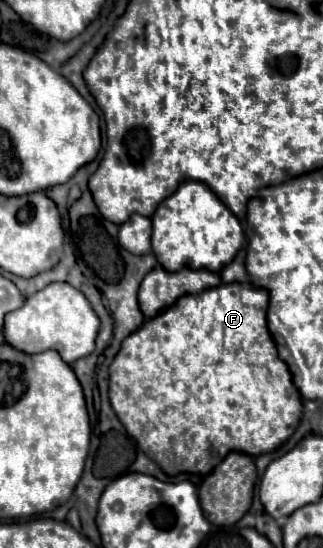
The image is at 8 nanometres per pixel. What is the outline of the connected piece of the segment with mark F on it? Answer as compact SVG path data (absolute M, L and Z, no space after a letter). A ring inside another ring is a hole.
M220 284L216 288L208 288L200 294L188 294L176 300L176 304L172 304L166 312L162 312L160 316L144 322L144 326L140 330L136 330L134 334L130 334L124 342L120 352L116 354L116 358L110 364L110 404L114 408L114 412L118 414L120 422L124 424L126 432L138 442L138 446L170 476L174 474L210 474L214 470L214 466L218 466L228 452L242 452L248 456L260 456L266 452L272 452L274 448L278 448L282 442L286 442L302 416L302 398L300 392L296 390L296 386L292 384L292 374L288 370L288 366L278 358L278 350L276 344L268 332L266 326L266 310L268 310L268 292L266 290L258 290L252 286L244 286L244 284Z

